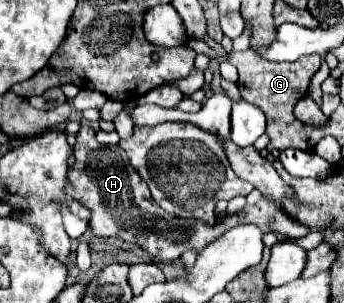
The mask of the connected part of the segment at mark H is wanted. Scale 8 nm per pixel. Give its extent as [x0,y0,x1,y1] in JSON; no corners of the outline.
[67,124,309,260]

